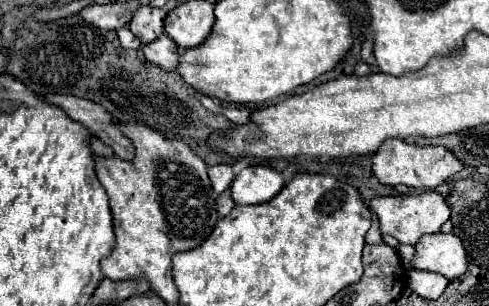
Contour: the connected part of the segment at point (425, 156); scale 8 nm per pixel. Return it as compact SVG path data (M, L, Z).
M389 139L385 141L379 151L373 155L373 175L383 185L407 185L415 189L435 189L449 177L457 175L465 165L445 147L419 147L407 145L403 139Z

